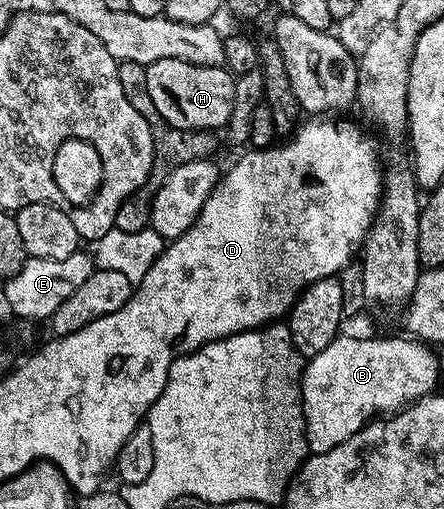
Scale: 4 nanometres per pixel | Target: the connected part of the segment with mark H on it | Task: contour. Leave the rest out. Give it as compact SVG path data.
M159 58L146 67L147 94L162 118L177 128L221 130L231 118L235 98L235 76L225 66L183 62L179 58Z

